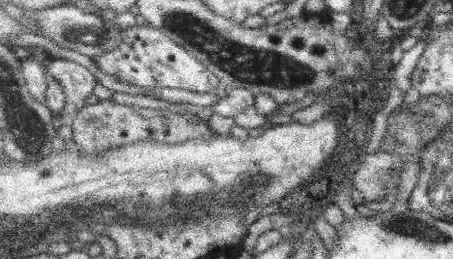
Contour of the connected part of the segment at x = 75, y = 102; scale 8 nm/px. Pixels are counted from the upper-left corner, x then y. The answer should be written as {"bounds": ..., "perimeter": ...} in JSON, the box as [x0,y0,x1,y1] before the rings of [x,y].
{"bounds":[47,58,98,121],"perimeter":[[[51,58],[47,68],[49,74],[65,89],[66,109],[63,116],[70,121],[72,113],[81,111],[86,106],[85,99],[93,94],[98,81],[87,67],[77,62]]]}

